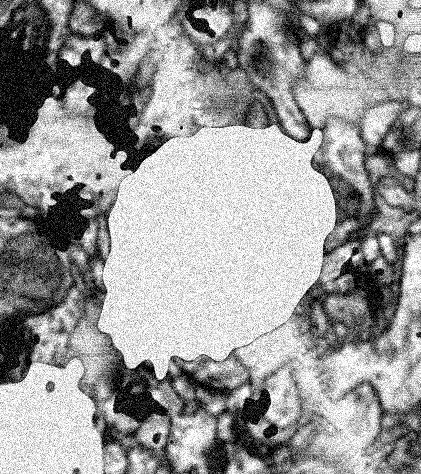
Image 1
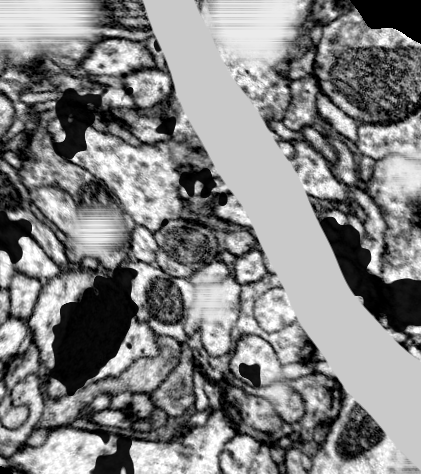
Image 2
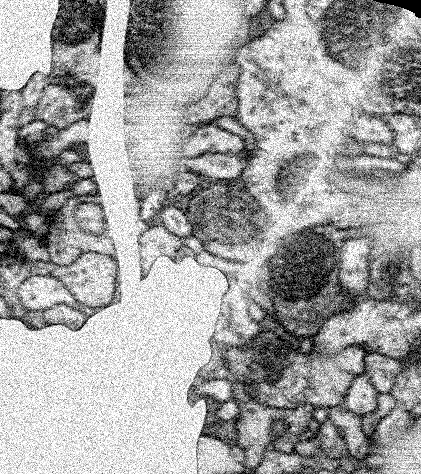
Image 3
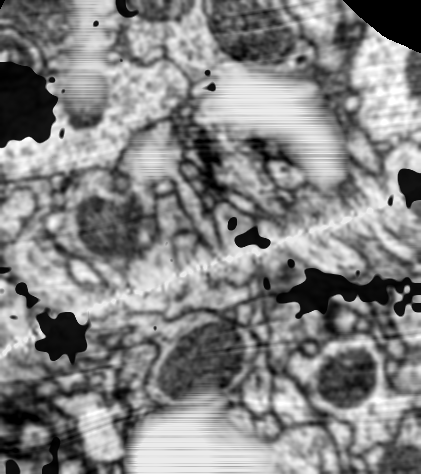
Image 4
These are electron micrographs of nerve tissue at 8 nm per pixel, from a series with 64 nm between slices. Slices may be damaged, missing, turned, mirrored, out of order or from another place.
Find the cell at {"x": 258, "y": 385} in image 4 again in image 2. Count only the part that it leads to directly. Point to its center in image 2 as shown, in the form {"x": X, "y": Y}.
{"x": 26, "y": 295}

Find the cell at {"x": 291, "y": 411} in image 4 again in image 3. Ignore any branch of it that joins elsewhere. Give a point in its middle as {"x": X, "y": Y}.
{"x": 352, "y": 358}

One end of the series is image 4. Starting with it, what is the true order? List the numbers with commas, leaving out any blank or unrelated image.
4, 2, 1, 3

